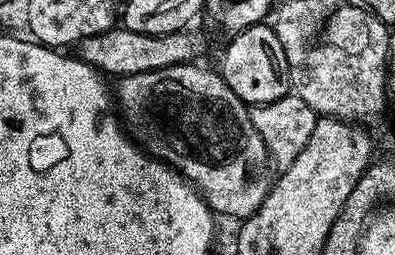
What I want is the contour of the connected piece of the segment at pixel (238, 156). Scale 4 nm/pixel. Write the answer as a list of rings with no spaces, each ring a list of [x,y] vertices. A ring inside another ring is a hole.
[[[196,62],[180,63],[179,65],[171,65],[167,69],[151,69],[151,73],[131,73],[130,75],[120,76],[116,80],[117,87],[115,83],[115,103],[119,108],[120,118],[123,120],[128,134],[132,136],[142,151],[174,167],[177,170],[177,174],[189,180],[200,191],[201,198],[209,206],[210,211],[216,213],[218,216],[230,215],[231,218],[237,219],[236,221],[244,221],[253,216],[259,207],[263,205],[265,198],[269,196],[269,188],[271,186],[271,175],[269,179],[269,171],[271,172],[269,150],[265,148],[263,137],[259,137],[255,125],[251,125],[251,117],[249,116],[249,107],[247,104],[229,88],[227,81],[223,81],[220,73],[216,70],[208,71],[205,67],[197,66]]]

